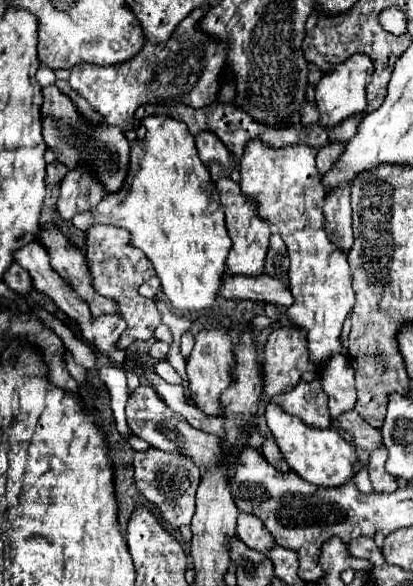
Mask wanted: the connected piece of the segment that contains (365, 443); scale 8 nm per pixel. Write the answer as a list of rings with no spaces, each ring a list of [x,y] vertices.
[[[347,412],[347,416],[339,416],[339,424],[333,424],[333,426],[347,430],[353,436],[355,446],[365,450],[365,452],[373,452],[373,450],[383,446],[381,430],[373,428],[371,424],[367,424],[359,416],[359,412]]]

